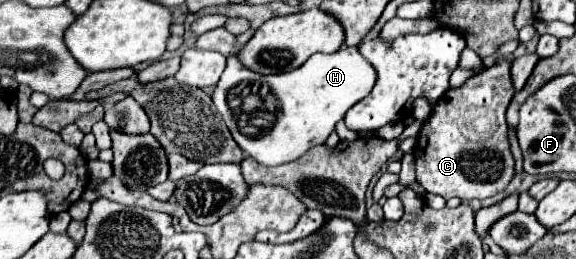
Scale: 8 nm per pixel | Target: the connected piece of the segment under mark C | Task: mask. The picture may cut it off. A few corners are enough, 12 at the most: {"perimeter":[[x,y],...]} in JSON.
{"perimeter":[[508,58],[422,122],[416,182],[444,200],[514,176]]}

